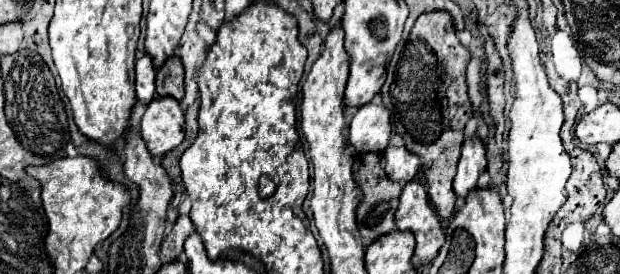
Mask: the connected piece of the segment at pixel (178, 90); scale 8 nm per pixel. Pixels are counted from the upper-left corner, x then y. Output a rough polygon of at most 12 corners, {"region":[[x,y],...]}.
{"region":[[172,56],[156,72],[156,94],[184,96],[184,66]]}

